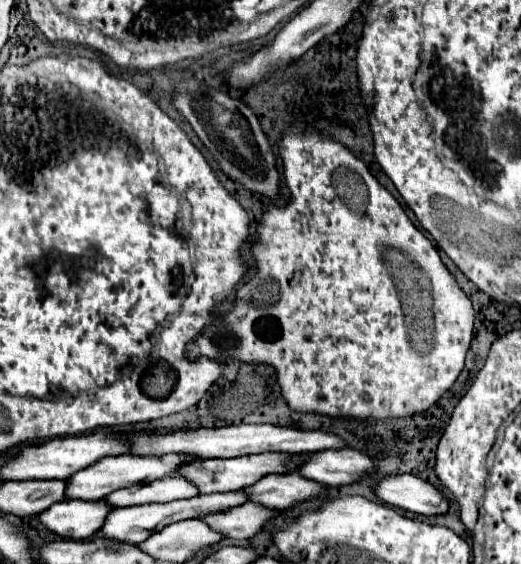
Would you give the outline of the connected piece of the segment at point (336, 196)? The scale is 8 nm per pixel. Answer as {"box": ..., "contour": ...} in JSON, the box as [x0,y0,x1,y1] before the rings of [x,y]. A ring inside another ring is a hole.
{"box":[192,134,474,418],"contour":[[[296,134],[296,136],[284,136],[280,140],[280,156],[284,162],[284,180],[292,194],[292,200],[288,206],[276,210],[278,206],[272,206],[268,212],[264,212],[264,218],[258,226],[259,236],[251,241],[250,249],[252,257],[258,260],[258,274],[242,286],[242,300],[236,300],[232,304],[232,312],[228,312],[222,320],[216,318],[214,324],[206,326],[206,330],[198,336],[198,340],[192,346],[194,356],[208,356],[220,362],[226,360],[240,360],[240,362],[252,362],[252,364],[266,364],[276,368],[278,372],[278,384],[282,388],[282,396],[286,398],[288,406],[296,412],[308,414],[350,414],[356,418],[362,416],[376,416],[376,418],[408,418],[416,412],[422,412],[430,408],[458,378],[458,374],[464,368],[464,356],[472,342],[472,326],[474,326],[474,310],[468,296],[460,290],[454,276],[448,272],[448,268],[442,264],[436,248],[430,244],[430,240],[408,220],[402,206],[396,202],[396,198],[368,172],[364,162],[360,162],[346,146],[340,142],[322,138],[320,134]],[[300,278],[304,278],[304,362],[300,362],[300,294],[296,294],[296,286],[300,286]]]}

